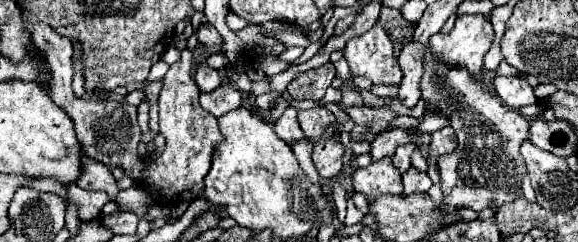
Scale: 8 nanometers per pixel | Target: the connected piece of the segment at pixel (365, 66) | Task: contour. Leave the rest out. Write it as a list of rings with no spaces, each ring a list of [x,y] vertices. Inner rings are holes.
[[[374,25],[370,31],[352,37],[342,53],[354,77],[364,75],[372,83],[382,85],[398,85],[402,81],[402,71],[392,55],[392,41],[382,25]]]

